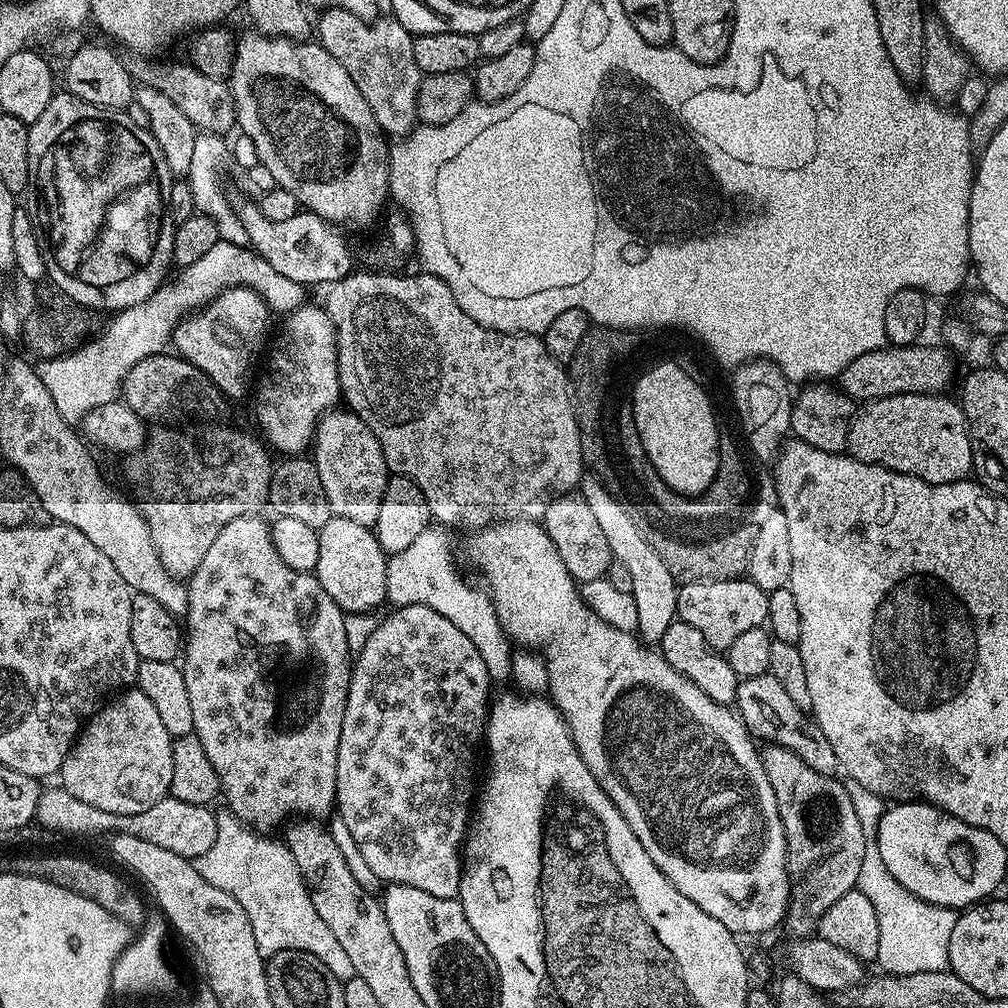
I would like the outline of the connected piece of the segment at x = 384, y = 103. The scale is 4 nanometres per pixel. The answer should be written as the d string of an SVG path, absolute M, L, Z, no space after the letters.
M326 8L314 24L314 36L327 52L334 54L346 74L354 78L354 86L362 90L362 98L370 106L380 131L392 138L403 138L417 127L416 99L422 73L414 62L414 36L395 18L377 18L371 23L356 17L350 10Z

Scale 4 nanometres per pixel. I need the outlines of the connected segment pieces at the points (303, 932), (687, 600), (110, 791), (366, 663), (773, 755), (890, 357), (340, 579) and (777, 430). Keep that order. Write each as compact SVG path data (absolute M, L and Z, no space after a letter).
M227 806L221 807L216 812L214 846L194 862L198 874L202 874L210 886L226 890L226 894L246 910L261 956L267 958L282 950L302 950L314 954L318 962L326 962L326 970L330 970L334 978L342 982L351 980L356 971L350 957L342 950L338 938L334 938L330 926L318 918L318 910L314 910L314 902L310 902L308 887L298 870L298 862L294 862L294 854L290 854L283 839L268 839L272 838L243 824Z
M747 578L692 581L677 587L676 615L702 633L711 648L726 650L746 630L759 628L767 621L768 593Z
M138 690L121 691L115 698L109 699L103 707L93 712L90 719L81 728L80 734L76 738L76 743L72 745L72 749L68 751L66 758L62 762L58 780L64 783L65 793L68 796L78 798L81 802L86 802L90 806L98 806L98 810L110 810L110 814L126 814L127 816L130 814L142 814L142 810L150 810L150 806L154 806L154 802L163 800L172 791L172 779L174 778L173 739L174 737L166 730L166 726L162 726L158 710L152 705L150 698L146 698L146 694L142 694Z
M406 606L392 610L384 621L381 619L377 623L370 638L355 657L352 664L352 677L348 683L346 714L342 718L342 734L338 742L335 811L338 813L339 820L346 822L346 827L358 846L358 854L362 854L366 866L374 870L377 881L385 885L414 886L414 890L434 894L434 898L454 900L459 897L462 849L470 823L470 809L474 804L474 789L477 787L476 772L472 767L476 764L476 747L481 747L488 722L490 707L488 686L490 686L490 679L477 647L461 630L458 630L457 626L454 626L454 623L450 622L449 618L444 618L442 614L438 614L428 606Z
M768 744L765 749L760 752L760 761L766 770L766 778L770 778L770 786L774 790L774 798L778 802L778 814L782 818L782 826L786 834L786 854L788 855L788 909L784 915L782 928L783 931L788 931L792 938L808 938L817 931L822 914L826 914L826 910L830 910L830 906L834 906L834 902L838 902L838 898L842 898L842 894L856 888L858 874L862 870L862 858L870 851L870 840L862 830L862 822L858 822L858 814L854 814L854 802L850 802L850 794L846 794L843 783L836 776L823 776L818 774L818 770L810 770L810 766L806 766L806 762L802 762L802 758L798 758L790 750L777 744Z
M925 342L909 344L906 348L885 346L878 350L870 350L870 354L862 354L840 371L838 387L853 402L867 402L886 398L894 394L910 394L911 392L927 392L940 394L952 380L956 368L952 365L953 353L947 347L931 348Z
M334 515L318 531L318 566L314 575L322 590L334 598L336 605L345 614L375 613L375 608L388 599L388 556L382 550L375 531L366 526L358 526L358 522L350 522L350 518Z
M754 360L739 365L735 372L736 377L732 380L732 400L736 403L740 424L744 427L744 436L758 459L775 461L792 427L794 392L788 389L791 388L790 381L771 360Z

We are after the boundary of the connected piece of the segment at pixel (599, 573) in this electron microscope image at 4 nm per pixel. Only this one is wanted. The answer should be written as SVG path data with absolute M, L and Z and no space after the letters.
M565 494L556 497L548 503L542 523L550 542L554 542L559 556L562 557L562 566L566 566L573 580L586 585L607 577L608 568L613 561L612 551L583 496Z

